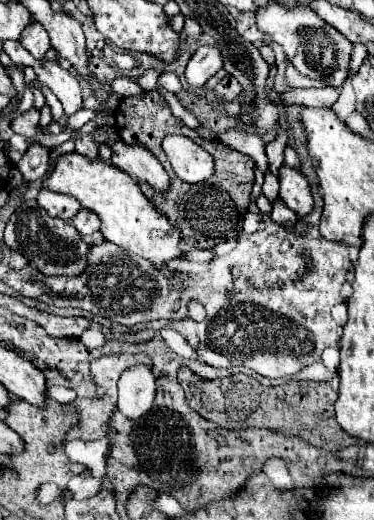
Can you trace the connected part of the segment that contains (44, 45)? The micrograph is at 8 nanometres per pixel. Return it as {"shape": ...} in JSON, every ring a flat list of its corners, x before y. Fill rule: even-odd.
{"shape":[[30,23,22,33,20,43,24,45,26,51,34,55,34,59,42,59,44,53,50,49,50,37,40,23]]}

